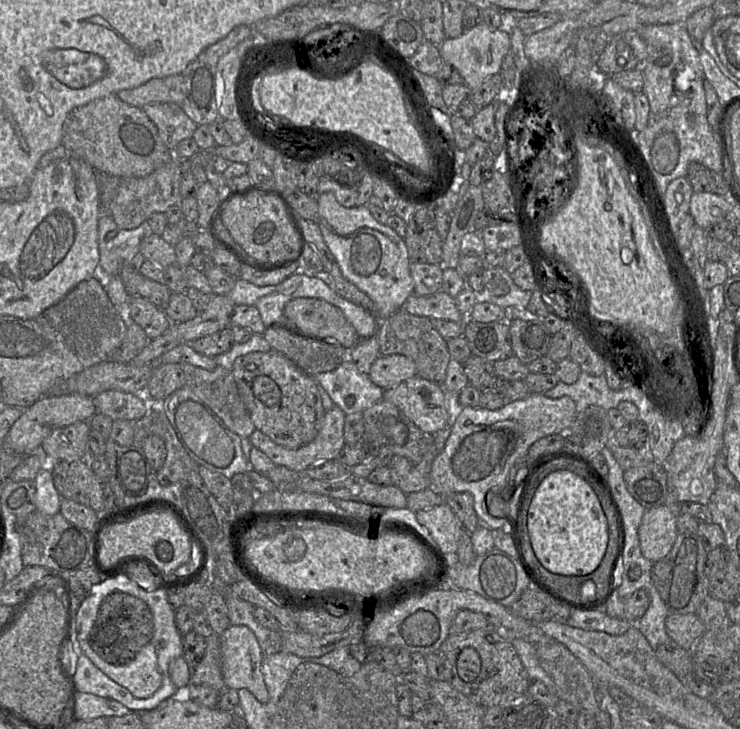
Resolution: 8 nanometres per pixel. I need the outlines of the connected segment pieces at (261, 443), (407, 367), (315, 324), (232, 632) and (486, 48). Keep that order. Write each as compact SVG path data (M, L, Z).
M335 405L332 409L325 412L321 427L316 437L308 444L297 448L290 449L283 447L272 441L267 435L258 429L249 437L254 447L265 453L277 466L285 466L295 472L304 472L308 467L321 461L337 459L342 448L345 445L344 440L344 421L346 414Z
M404 355L379 356L368 373L370 380L386 390L416 375L415 363Z
M292 299L286 304L284 315L305 332L334 337L347 349L361 339L342 311L323 299Z
M230 625L221 634L221 670L225 689L246 689L262 704L269 701L269 693L262 673L263 651L253 631L245 625Z
M479 21L457 37L445 37L439 45L439 51L443 61L458 71L463 83L471 90L476 90L488 76L500 72L502 59L510 52L510 35L502 29L491 28Z

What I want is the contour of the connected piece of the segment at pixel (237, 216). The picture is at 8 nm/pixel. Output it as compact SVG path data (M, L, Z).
M253 192L234 197L224 208L222 221L243 251L260 261L284 261L298 252L299 237L289 223L280 200L274 196Z

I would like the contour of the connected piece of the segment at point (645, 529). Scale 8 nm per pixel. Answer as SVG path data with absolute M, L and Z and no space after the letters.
M667 474L667 504L645 509L645 514L642 518L639 527L639 542L642 555L652 563L664 558L671 550L678 530L676 527L677 518L679 514L679 504L668 491L668 474Z

